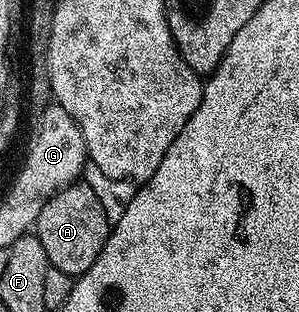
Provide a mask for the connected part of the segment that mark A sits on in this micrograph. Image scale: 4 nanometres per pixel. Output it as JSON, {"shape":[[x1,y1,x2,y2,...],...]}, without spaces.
{"shape":[[85,182,66,185,53,194,46,206,42,207,34,225,34,234,42,242,42,250,46,250,49,265,73,278,94,266,98,254,102,254,102,246,106,246,109,231,107,212,102,208,94,190]]}

